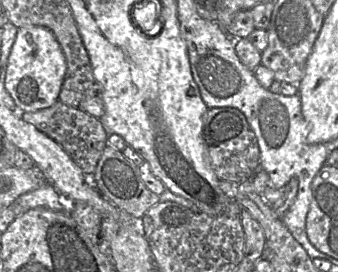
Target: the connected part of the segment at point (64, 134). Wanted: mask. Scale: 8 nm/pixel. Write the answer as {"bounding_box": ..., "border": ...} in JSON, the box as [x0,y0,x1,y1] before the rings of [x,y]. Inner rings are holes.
{"bounding_box":[22,100,109,177],"border":[[[59,100],[51,107],[23,113],[22,119],[57,142],[86,176],[91,177],[94,174],[98,161],[108,145],[109,136],[100,119],[79,107],[71,107]]]}

